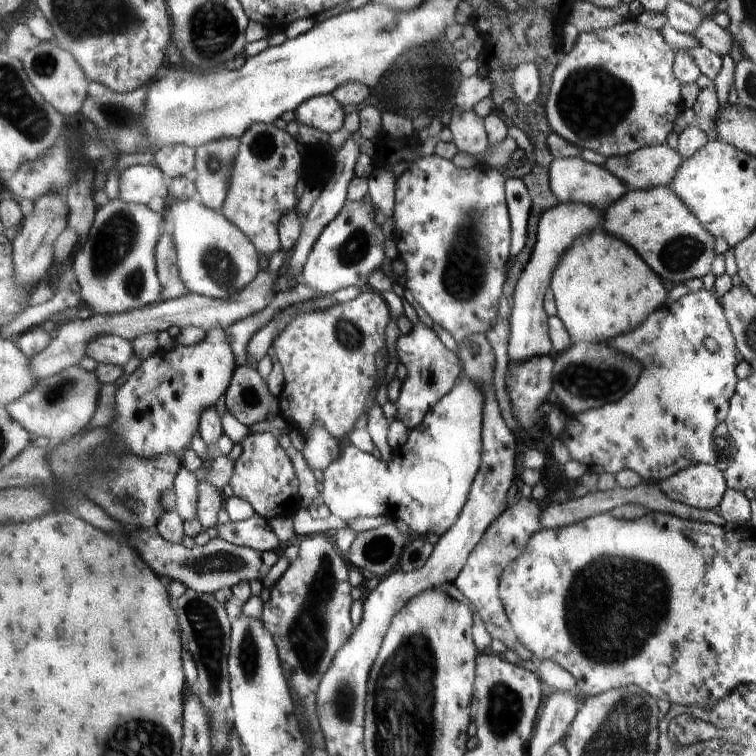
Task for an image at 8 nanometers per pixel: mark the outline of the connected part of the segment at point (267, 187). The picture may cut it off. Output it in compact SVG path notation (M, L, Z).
M257 124L251 130L247 130L245 138L241 138L239 142L241 142L241 154L237 156L237 166L233 166L233 186L229 188L229 198L225 200L223 214L229 222L241 228L245 236L249 236L249 240L253 242L253 246L257 248L257 254L265 264L269 262L269 258L273 258L273 254L283 250L281 222L285 220L287 214L293 214L293 210L297 210L297 204L299 204L297 190L303 186L301 174L305 170L305 158L301 158L297 150L299 142L295 142L295 138L283 128L279 128L277 124Z

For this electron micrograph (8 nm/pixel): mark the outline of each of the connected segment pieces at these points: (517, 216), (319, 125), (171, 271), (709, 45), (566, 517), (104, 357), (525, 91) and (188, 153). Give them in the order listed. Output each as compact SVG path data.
M519 178L507 180L505 192L507 192L507 200L509 200L509 220L511 220L511 254L509 254L509 258L515 258L523 250L523 244L525 244L525 230L527 230L531 198Z
M333 94L311 98L309 102L303 102L301 108L295 112L297 124L315 128L323 134L339 132L345 126L345 110L339 100L333 98Z
M171 230L169 234L163 234L161 242L157 244L157 274L165 286L165 300L177 300L189 294L187 286L181 282L181 272L177 268L177 246Z
M703 18L703 22L693 32L693 38L697 38L701 48L707 48L709 52L717 54L719 58L729 56L729 50L733 48L731 32L723 30L713 18Z
M641 482L639 486L635 486L631 490L615 486L613 490L591 492L591 494L585 494L583 498L571 498L569 502L563 502L563 504L561 502L553 502L545 510L541 510L541 528L543 530L551 530L551 528L559 528L559 526L571 526L571 524L587 520L593 514L611 512L613 508L617 508L621 504L639 504L639 506L645 506L649 512L673 514L677 518L685 518L685 520L693 520L693 522L709 522L713 526L725 526L725 520L717 514L717 510L699 510L699 508L691 508L691 506L685 506L685 504L679 504L679 502L671 502L667 496L663 496L663 492L657 488L657 484Z
M103 334L95 338L93 342L89 342L85 356L93 358L97 364L125 366L133 358L133 354L135 350L129 340L113 336L113 334Z
M521 62L513 68L511 74L511 94L515 94L519 104L529 106L539 94L539 70L533 62Z
M165 146L165 150L155 152L153 164L169 178L193 176L197 170L197 152L189 146Z

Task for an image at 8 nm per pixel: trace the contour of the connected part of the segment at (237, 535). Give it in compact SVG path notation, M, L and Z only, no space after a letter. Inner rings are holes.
M253 516L245 522L219 524L217 530L221 532L221 538L225 542L241 546L241 548L251 548L261 554L275 552L279 548L279 538L273 532L271 522L261 516Z

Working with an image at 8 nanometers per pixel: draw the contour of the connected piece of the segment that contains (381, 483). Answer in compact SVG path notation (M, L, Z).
M465 376L421 422L421 426L409 430L407 444L397 450L391 462L377 460L373 454L365 454L355 446L347 446L341 450L339 460L335 460L323 472L323 502L325 512L341 518L343 522L353 522L357 518L377 518L377 516L393 516L409 526L413 536L417 538L443 538L457 526L465 504L473 494L473 482L477 482L477 474L481 474L483 466L483 446L485 446L485 390L481 384L473 382L473 378Z

